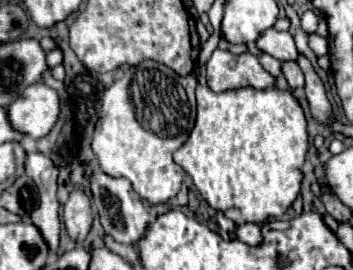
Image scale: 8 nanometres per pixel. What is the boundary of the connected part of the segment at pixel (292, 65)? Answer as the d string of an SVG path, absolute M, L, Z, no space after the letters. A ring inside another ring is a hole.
M284 60L282 62L282 70L284 70L282 76L286 78L286 82L288 82L288 86L292 90L304 86L304 74L302 74L302 70L298 68L298 64L294 60Z

